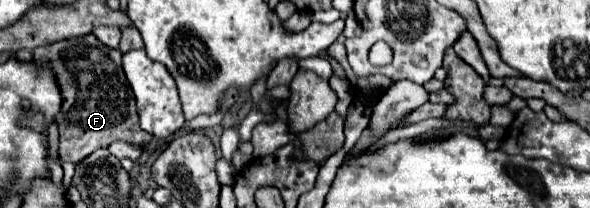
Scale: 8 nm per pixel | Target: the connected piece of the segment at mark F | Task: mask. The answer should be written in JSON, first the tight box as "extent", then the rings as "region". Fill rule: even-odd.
{"extent":[33,34,149,162],"region":[[[93,34],[61,40],[49,46],[39,46],[33,50],[35,62],[51,62],[51,68],[59,80],[63,94],[63,108],[57,116],[59,126],[59,156],[63,162],[79,162],[97,148],[105,148],[115,140],[125,140],[133,144],[149,144],[149,136],[139,126],[137,104],[133,92],[123,74],[121,52],[101,44]]]}

